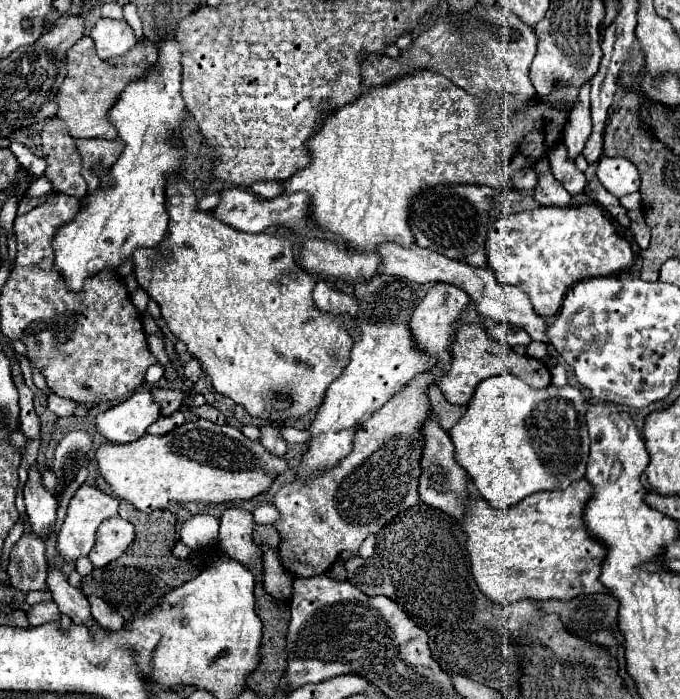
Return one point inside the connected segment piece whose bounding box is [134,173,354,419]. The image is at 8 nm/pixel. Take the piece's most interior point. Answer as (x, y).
(238, 301)

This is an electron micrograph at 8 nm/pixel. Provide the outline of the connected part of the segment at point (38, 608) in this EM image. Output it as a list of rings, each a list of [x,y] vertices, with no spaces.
[[[54,601],[32,605],[26,611],[26,615],[28,615],[28,623],[32,627],[38,627],[38,625],[44,625],[44,623],[50,623],[50,621],[58,621],[62,629],[70,627],[70,617],[66,617],[64,613],[60,613],[60,609],[58,609],[58,605]]]

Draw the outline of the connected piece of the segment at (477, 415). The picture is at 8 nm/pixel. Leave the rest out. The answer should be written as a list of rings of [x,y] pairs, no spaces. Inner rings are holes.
[[[494,375],[484,379],[460,421],[448,431],[454,445],[454,459],[466,469],[472,477],[480,495],[496,509],[506,509],[516,505],[526,495],[538,491],[566,489],[572,481],[578,481],[586,473],[588,461],[588,427],[586,427],[586,409],[588,403],[580,389],[576,387],[556,387],[548,385],[546,389],[532,389],[514,375]]]

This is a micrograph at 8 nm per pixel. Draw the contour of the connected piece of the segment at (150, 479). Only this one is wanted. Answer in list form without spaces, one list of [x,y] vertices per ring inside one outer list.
[[[204,419],[188,421],[164,437],[144,435],[138,441],[126,445],[106,443],[98,449],[96,463],[100,475],[108,481],[114,495],[132,503],[136,509],[142,509],[144,513],[150,513],[154,509],[164,509],[168,503],[190,503],[190,501],[228,503],[228,501],[252,499],[262,491],[266,491],[278,475],[288,471],[286,459],[268,453],[260,441],[244,437],[242,431],[232,425],[220,427]]]

